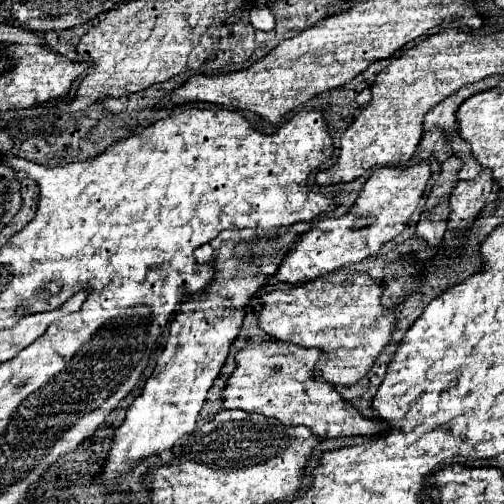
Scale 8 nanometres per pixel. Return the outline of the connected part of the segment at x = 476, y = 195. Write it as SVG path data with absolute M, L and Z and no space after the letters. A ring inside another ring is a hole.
M487 170L481 172L473 180L459 182L449 198L451 214L447 220L447 228L449 230L463 230L463 228L471 226L475 216L479 216L481 208L485 206L487 198L495 200L491 174L487 174Z

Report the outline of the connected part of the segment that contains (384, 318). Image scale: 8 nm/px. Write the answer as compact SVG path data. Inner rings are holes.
M341 268L289 290L261 294L263 310L259 312L259 326L277 340L323 350L327 358L323 362L323 378L331 384L353 386L367 376L395 330L397 308L385 308L381 298L381 282L365 272Z

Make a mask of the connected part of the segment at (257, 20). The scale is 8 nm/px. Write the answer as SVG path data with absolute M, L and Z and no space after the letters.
M257 6L251 10L251 24L253 28L273 28L275 18L267 6Z

